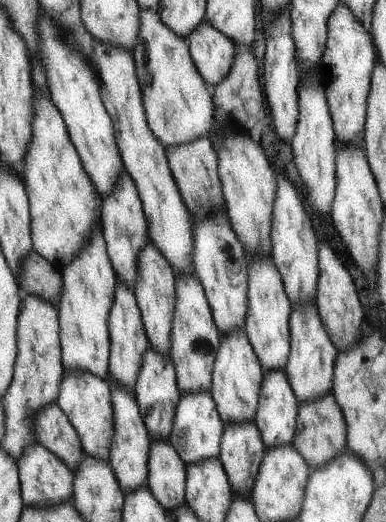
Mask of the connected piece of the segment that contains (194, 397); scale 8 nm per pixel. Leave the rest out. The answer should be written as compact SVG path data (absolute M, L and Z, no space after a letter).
M208 390L179 393L167 441L186 465L200 459L217 457L222 429L223 423Z

